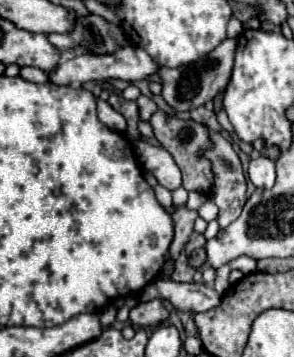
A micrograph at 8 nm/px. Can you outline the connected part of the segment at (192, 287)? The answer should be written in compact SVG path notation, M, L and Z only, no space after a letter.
M154 280L140 292L140 302L152 300L152 298L164 298L168 300L176 310L188 310L188 312L208 312L216 306L220 306L222 296L206 286L206 284L180 284L174 280Z

